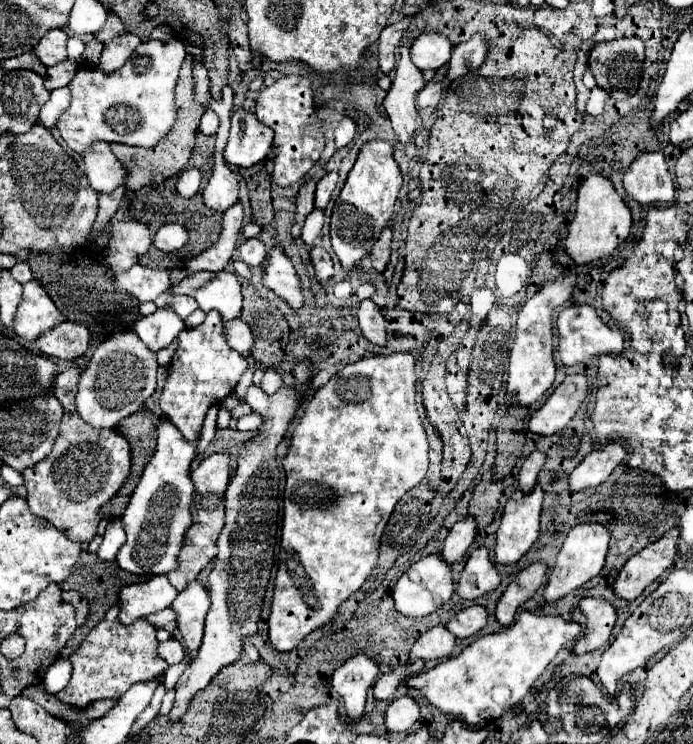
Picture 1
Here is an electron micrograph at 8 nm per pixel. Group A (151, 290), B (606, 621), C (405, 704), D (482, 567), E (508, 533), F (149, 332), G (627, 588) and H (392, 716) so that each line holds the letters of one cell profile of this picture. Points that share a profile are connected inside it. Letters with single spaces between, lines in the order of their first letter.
A
B
C H
D
E
F
G

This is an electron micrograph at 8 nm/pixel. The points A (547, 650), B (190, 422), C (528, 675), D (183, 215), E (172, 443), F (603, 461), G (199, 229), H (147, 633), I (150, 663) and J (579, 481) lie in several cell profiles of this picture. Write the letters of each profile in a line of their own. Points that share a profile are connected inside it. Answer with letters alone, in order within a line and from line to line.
A C
B
D G
E
F J
H I

